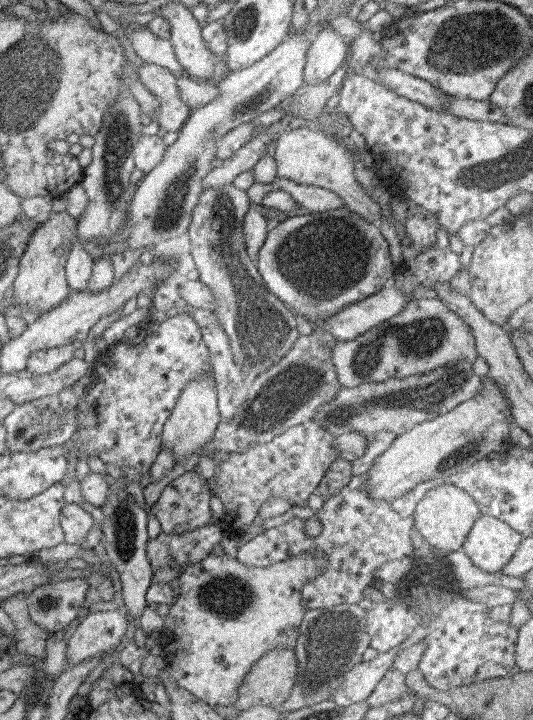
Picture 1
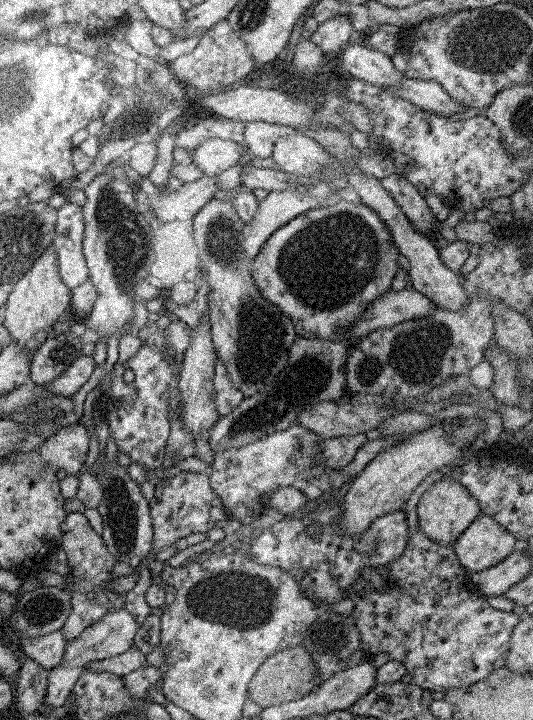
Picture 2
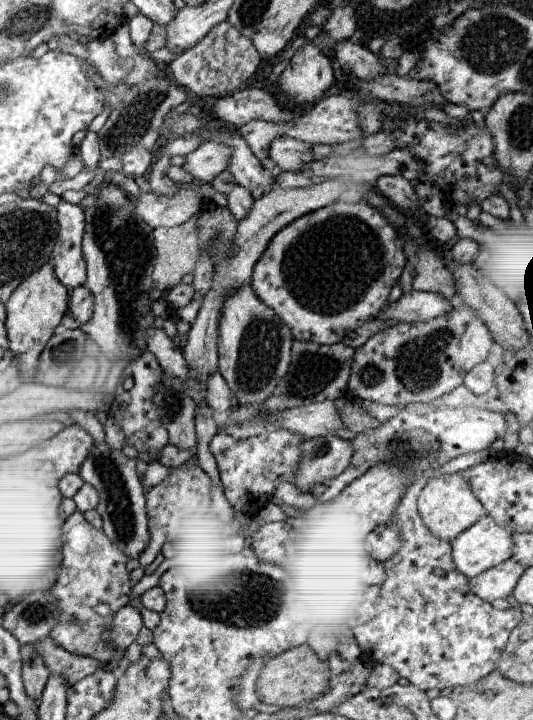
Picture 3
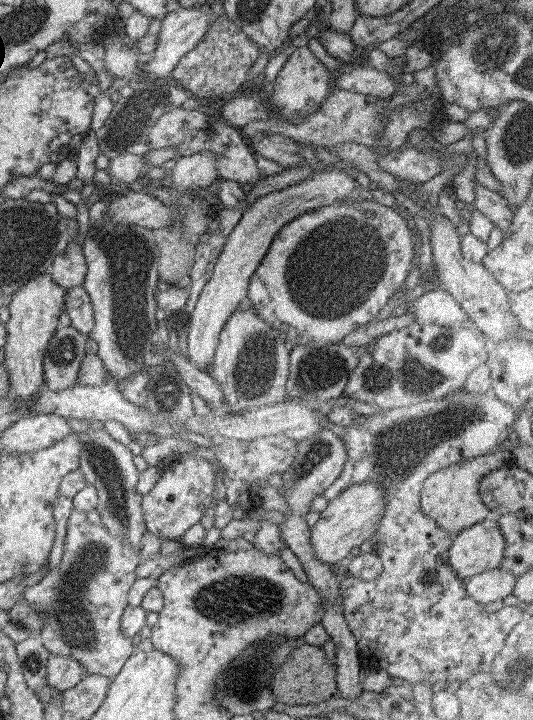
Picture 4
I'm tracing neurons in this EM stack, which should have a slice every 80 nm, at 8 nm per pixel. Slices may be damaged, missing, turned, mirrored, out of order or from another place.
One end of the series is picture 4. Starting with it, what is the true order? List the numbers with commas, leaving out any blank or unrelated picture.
4, 3, 2, 1

